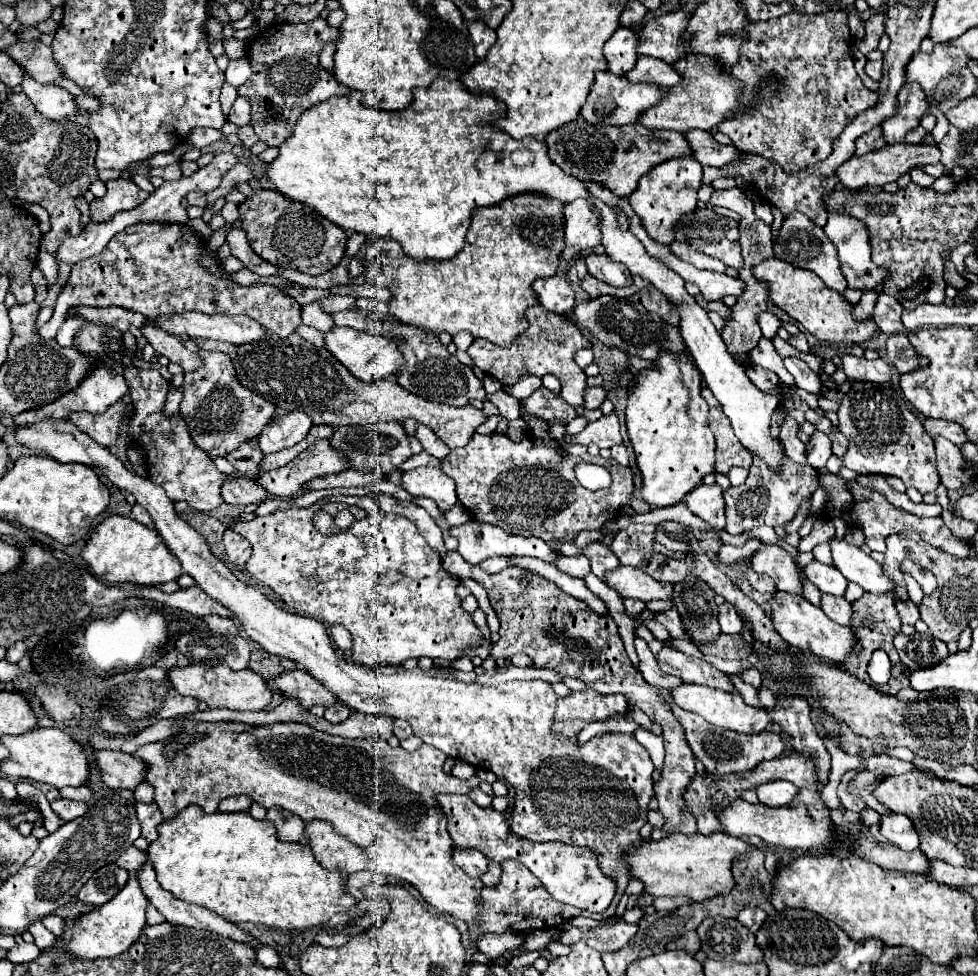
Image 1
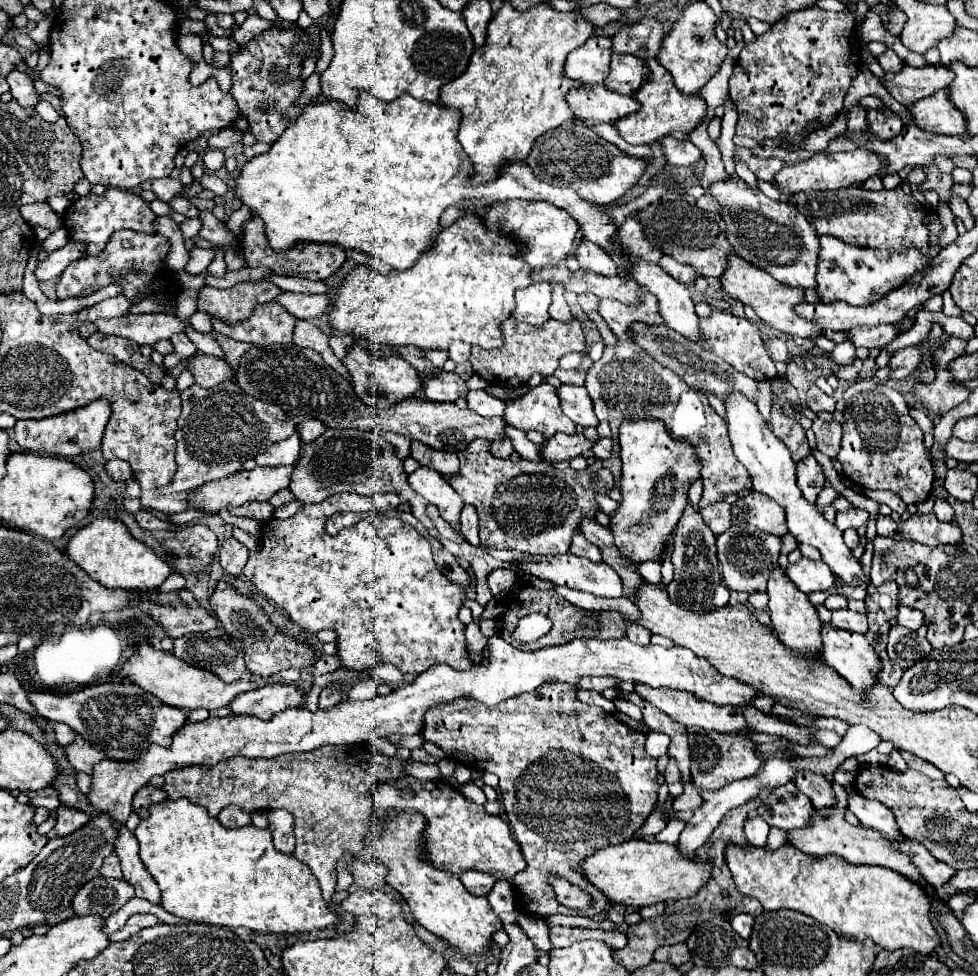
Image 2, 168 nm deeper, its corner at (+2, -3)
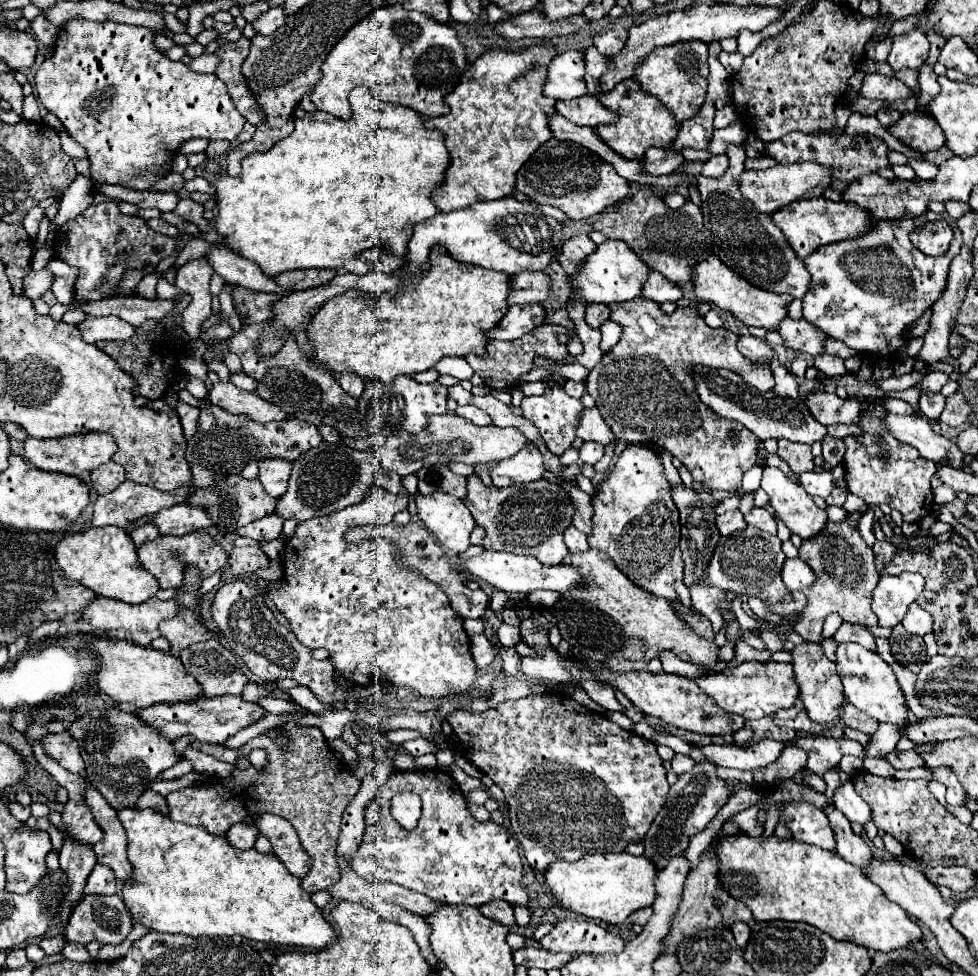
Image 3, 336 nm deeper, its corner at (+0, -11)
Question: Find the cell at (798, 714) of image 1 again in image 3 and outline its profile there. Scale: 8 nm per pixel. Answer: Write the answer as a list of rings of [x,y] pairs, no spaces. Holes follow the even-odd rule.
[[[828,805],[824,809],[824,813],[826,813],[830,827],[834,831],[834,837],[836,837],[836,853],[844,861],[858,865],[858,867],[864,867],[872,859],[872,851],[870,851],[868,843],[864,843],[862,837],[852,831],[850,821],[834,805]]]

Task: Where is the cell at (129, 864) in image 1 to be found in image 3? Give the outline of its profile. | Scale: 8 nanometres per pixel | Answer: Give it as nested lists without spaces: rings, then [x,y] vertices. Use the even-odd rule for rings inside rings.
[[[96,863],[88,883],[84,887],[84,893],[96,893],[96,895],[112,895],[118,891],[118,881],[116,875],[112,873],[112,869],[108,869],[108,865],[100,865]]]

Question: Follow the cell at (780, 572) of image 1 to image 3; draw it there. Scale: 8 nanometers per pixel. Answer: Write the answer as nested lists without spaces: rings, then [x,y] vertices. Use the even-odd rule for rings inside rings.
[[[804,641],[796,649],[792,649],[790,653],[792,653],[792,667],[794,667],[796,685],[800,689],[800,699],[808,711],[808,717],[824,727],[830,727],[832,721],[840,717],[838,707],[846,701],[844,691],[842,691],[842,681],[836,673],[836,665],[824,655],[820,643]]]

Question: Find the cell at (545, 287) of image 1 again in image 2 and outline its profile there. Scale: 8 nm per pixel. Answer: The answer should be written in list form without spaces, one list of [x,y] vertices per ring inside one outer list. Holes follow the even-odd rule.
[[[532,283],[516,293],[516,309],[512,313],[514,319],[524,321],[528,325],[542,325],[550,319],[548,307],[552,303],[552,285],[550,283]]]

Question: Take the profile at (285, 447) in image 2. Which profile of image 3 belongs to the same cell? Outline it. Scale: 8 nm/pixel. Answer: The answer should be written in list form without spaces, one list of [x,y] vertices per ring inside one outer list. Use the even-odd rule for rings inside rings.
[[[264,459],[260,461],[260,473],[258,473],[258,481],[262,483],[264,491],[272,497],[282,497],[286,487],[288,487],[288,479],[290,479],[290,471],[292,471],[292,463],[284,461],[284,459]]]

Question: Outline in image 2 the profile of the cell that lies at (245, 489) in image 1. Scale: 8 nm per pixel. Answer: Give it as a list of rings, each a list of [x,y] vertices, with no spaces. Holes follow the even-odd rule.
[[[264,501],[264,503],[250,503],[250,505],[242,505],[238,509],[230,509],[230,515],[236,515],[236,517],[252,517],[252,519],[258,519],[258,521],[270,521],[274,517],[274,507]]]

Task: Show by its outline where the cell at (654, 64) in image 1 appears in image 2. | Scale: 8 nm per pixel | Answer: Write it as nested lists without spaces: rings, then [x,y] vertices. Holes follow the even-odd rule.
[[[612,53],[610,73],[602,85],[622,95],[634,95],[634,89],[638,89],[644,79],[646,79],[646,67],[642,65],[640,57],[628,53],[624,55]]]

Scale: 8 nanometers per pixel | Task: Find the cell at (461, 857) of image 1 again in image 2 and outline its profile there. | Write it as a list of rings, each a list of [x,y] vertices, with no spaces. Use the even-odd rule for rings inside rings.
[[[472,871],[470,873],[462,873],[460,881],[468,889],[468,893],[482,895],[482,897],[486,897],[490,893],[490,889],[494,887],[494,883],[496,883],[494,877],[486,875],[486,873],[472,873]]]

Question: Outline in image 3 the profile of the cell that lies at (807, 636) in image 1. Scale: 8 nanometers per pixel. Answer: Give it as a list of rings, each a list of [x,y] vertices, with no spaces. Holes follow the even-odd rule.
[[[840,643],[836,649],[836,667],[838,667],[838,675],[844,685],[844,695],[854,707],[874,717],[876,721],[902,723],[906,719],[908,707],[904,701],[902,689],[896,681],[894,671],[888,667],[888,663],[878,653],[868,651],[856,643]]]

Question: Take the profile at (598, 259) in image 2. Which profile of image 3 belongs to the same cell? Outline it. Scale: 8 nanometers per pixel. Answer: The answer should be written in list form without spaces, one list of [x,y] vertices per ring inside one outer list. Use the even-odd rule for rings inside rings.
[[[576,235],[564,243],[558,261],[562,263],[566,273],[572,275],[576,273],[576,265],[580,265],[584,257],[592,255],[592,251],[596,251],[596,243],[588,235]]]

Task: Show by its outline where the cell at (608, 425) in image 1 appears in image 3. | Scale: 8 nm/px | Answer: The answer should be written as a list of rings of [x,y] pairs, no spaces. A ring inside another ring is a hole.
[[[528,441],[528,445],[516,453],[510,459],[504,459],[498,463],[498,467],[490,469],[490,477],[494,485],[506,487],[510,483],[528,483],[540,479],[548,467],[544,465],[542,451],[534,445],[534,441]]]

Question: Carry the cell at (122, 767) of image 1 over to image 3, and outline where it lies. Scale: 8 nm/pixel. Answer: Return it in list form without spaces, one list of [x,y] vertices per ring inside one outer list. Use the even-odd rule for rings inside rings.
[[[64,731],[64,733],[50,733],[48,737],[42,739],[44,749],[48,751],[48,755],[52,759],[56,759],[64,769],[72,771],[72,773],[80,773],[84,771],[84,761],[80,757],[76,739]]]

